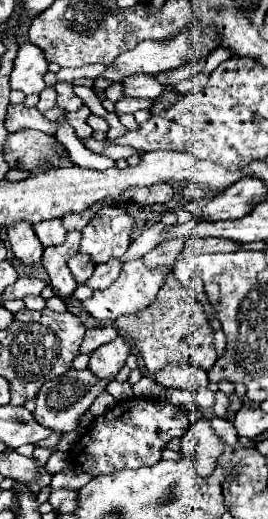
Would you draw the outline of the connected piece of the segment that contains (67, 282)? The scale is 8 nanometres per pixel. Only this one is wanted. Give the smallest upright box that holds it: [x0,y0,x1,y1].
[40,231,82,307]

